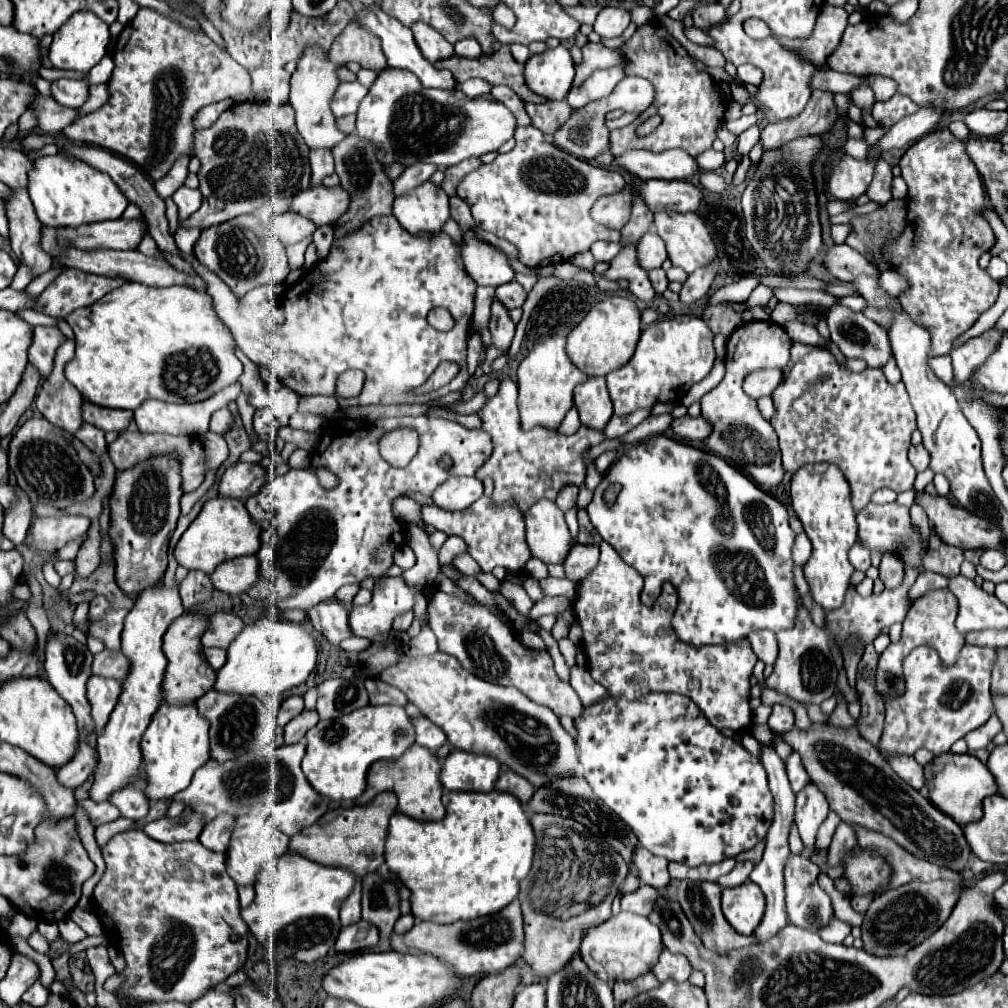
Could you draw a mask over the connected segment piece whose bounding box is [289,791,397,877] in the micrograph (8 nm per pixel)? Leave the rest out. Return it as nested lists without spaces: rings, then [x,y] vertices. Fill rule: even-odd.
[[[393,791],[379,793],[369,805],[337,807],[327,811],[315,825],[303,829],[289,839],[289,849],[299,849],[307,853],[313,861],[323,865],[343,865],[343,869],[353,869],[357,877],[377,871],[385,861],[385,837],[389,829],[389,819],[397,811],[397,797]]]

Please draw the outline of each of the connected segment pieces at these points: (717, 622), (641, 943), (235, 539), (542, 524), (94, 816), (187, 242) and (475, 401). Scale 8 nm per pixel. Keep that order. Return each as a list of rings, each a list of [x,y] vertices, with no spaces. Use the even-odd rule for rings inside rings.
[[[663,435],[645,441],[611,465],[595,489],[587,513],[599,535],[629,567],[643,575],[643,605],[657,601],[665,581],[677,589],[679,605],[671,617],[671,627],[679,641],[693,647],[723,645],[747,639],[747,635],[757,629],[779,633],[795,627],[799,611],[799,593],[793,577],[795,563],[791,557],[795,533],[787,523],[787,509],[717,455]],[[609,483],[621,483],[615,503],[603,499]]]
[[[619,913],[617,917],[611,917],[603,925],[587,931],[581,943],[581,953],[587,965],[599,971],[599,977],[611,983],[617,979],[631,981],[639,977],[639,973],[649,971],[651,965],[655,965],[661,951],[663,951],[663,943],[659,937],[659,927],[653,925],[647,917],[633,913]]]
[[[213,497],[205,501],[197,519],[183,533],[175,547],[175,559],[187,569],[197,569],[203,573],[213,573],[213,569],[227,559],[255,555],[261,545],[261,527],[251,519],[245,503],[233,497]]]
[[[543,497],[525,511],[523,517],[527,525],[527,545],[533,557],[539,557],[543,563],[563,563],[571,547],[571,535],[557,503]]]
[[[85,799],[85,801],[79,801],[79,807],[89,815],[89,821],[91,821],[95,827],[101,825],[101,823],[115,821],[115,819],[119,817],[119,811],[117,811],[111,803],[107,803],[107,801],[95,803],[95,801],[91,801],[91,799]]]
[[[179,229],[175,233],[175,243],[177,243],[177,249],[179,251],[187,251],[187,253],[193,253],[193,245],[195,241],[199,239],[199,229]]]
[[[479,391],[473,399],[463,401],[463,403],[453,403],[453,405],[449,405],[449,407],[451,407],[453,411],[457,411],[457,413],[477,413],[477,411],[481,409],[481,405],[485,403],[485,399],[487,399],[485,391]]]

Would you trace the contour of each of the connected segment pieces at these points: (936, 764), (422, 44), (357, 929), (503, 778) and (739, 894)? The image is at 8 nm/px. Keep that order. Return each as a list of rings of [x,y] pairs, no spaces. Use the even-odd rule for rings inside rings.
[[[943,753],[935,757],[929,765],[925,765],[925,787],[921,793],[943,813],[955,819],[961,827],[967,825],[969,821],[979,821],[983,815],[983,799],[989,795],[997,793],[997,783],[991,771],[987,769],[985,763],[981,763],[975,755],[965,753],[965,755],[953,755],[953,753]]]
[[[413,25],[411,31],[415,35],[415,41],[417,41],[423,57],[427,57],[427,61],[437,63],[437,61],[443,61],[443,59],[449,59],[455,55],[453,45],[439,31],[435,31],[427,25]]]
[[[361,919],[359,923],[341,929],[335,949],[337,951],[357,951],[357,949],[373,947],[377,945],[377,941],[379,941],[379,929],[373,923]]]
[[[507,769],[505,773],[499,775],[495,789],[499,789],[499,791],[507,791],[507,793],[519,797],[519,801],[521,801],[523,805],[525,805],[525,803],[533,797],[533,793],[535,793],[533,783],[529,783],[525,777],[513,773],[511,769]]]
[[[753,881],[723,889],[723,915],[741,935],[753,935],[759,917],[763,917],[763,891]]]

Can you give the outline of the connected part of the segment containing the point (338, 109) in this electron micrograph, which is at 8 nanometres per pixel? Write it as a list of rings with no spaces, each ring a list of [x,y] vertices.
[[[359,81],[353,83],[343,83],[339,85],[333,101],[331,101],[331,111],[335,117],[345,117],[345,115],[355,115],[359,109],[359,103],[367,95],[367,87],[363,87]]]

